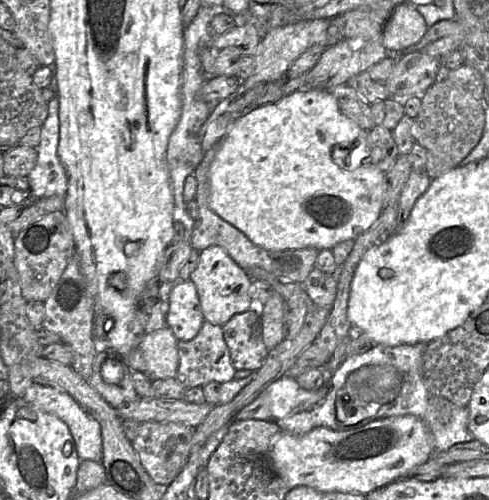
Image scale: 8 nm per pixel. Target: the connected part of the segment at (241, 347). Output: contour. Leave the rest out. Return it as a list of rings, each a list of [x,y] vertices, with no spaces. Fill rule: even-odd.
[[[260,309],[235,314],[222,329],[234,368],[258,371],[270,352],[262,338]]]

